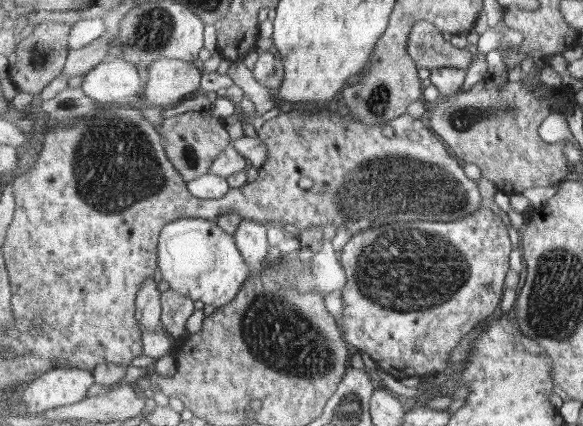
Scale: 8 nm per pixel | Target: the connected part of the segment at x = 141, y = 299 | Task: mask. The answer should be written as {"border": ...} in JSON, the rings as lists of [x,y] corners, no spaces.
{"border":[[[151,276],[143,282],[143,287],[137,296],[137,320],[142,331],[165,328],[162,321],[162,293],[157,281]]]}

